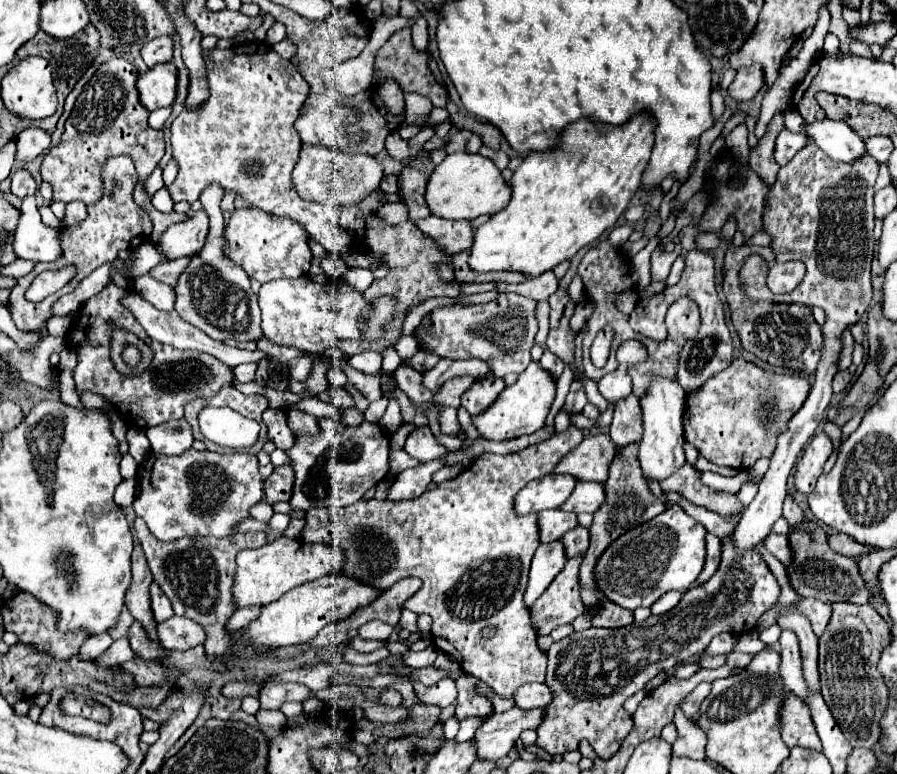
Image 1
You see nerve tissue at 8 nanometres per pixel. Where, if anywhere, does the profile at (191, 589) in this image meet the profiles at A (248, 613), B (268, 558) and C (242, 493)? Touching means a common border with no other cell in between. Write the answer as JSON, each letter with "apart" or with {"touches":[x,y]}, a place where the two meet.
{"A":{"touches":[227,621]},"B":{"touches":[235,570]},"C":{"touches":[181,537]}}

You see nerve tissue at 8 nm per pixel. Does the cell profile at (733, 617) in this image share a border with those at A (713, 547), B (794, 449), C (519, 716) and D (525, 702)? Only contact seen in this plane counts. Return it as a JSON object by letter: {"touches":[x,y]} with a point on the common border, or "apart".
{"A":{"touches":[717,567]},"B":{"touches":[738,550]},"C":{"touches":[542,719]},"D":{"touches":[551,694]}}

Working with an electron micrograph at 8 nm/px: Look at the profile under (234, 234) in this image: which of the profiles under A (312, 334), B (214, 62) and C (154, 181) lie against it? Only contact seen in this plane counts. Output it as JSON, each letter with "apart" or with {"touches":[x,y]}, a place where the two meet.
{"A":{"touches":[284,278]},"B":{"touches":[283,216]},"C":"apart"}

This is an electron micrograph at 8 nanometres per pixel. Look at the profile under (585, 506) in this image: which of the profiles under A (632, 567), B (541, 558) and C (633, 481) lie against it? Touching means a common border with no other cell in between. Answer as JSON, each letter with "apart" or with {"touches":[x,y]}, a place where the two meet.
{"A":"apart","B":"apart","C":{"touches":[603,499]}}

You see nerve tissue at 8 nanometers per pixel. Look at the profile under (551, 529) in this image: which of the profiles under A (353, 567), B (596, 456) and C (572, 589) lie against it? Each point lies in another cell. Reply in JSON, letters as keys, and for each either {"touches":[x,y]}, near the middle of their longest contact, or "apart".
{"A":{"touches":[538,528]},"B":"apart","C":"apart"}

